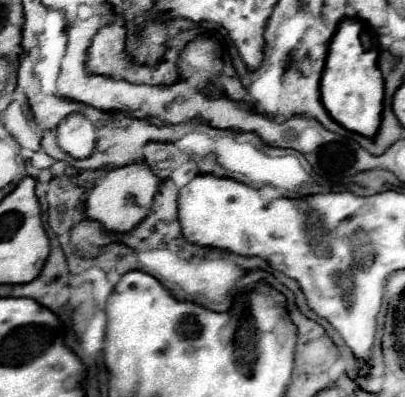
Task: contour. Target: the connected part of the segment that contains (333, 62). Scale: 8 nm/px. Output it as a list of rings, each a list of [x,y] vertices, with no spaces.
[[[346,18],[340,22],[338,32],[330,42],[326,68],[320,82],[322,102],[332,120],[336,120],[342,128],[366,138],[374,138],[382,122],[384,80],[376,66],[376,60],[378,60],[378,40],[372,28],[362,20]]]

